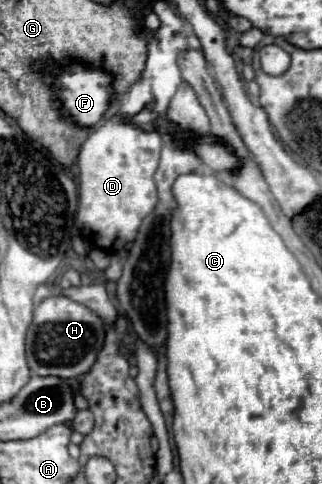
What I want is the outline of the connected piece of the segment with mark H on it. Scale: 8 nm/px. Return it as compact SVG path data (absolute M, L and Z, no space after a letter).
M63 295L47 297L35 307L33 321L27 331L25 339L27 365L31 373L39 377L61 377L61 379L79 377L87 373L95 363L97 353L103 347L103 339L105 339L105 323L91 309Z

